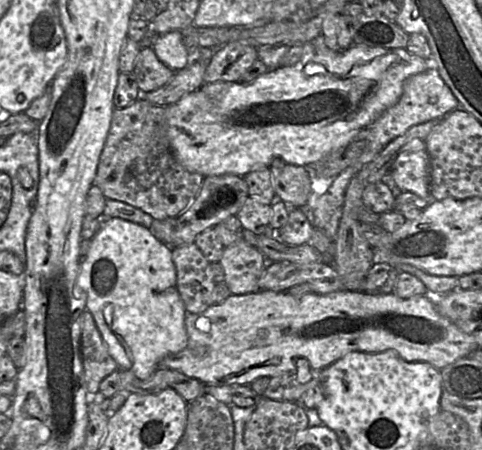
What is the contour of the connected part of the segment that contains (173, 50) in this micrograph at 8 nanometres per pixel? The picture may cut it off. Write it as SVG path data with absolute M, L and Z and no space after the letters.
M181 30L170 31L160 36L152 48L158 59L174 72L184 69L192 61Z

